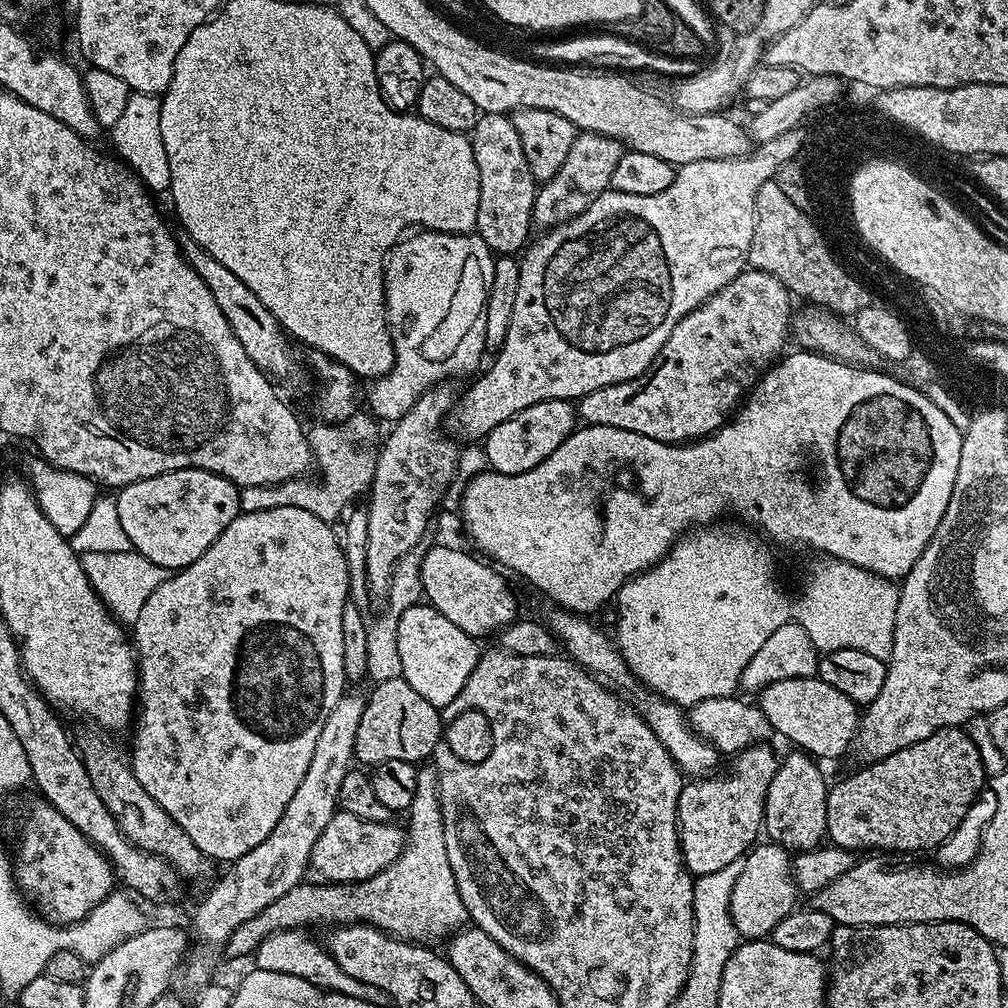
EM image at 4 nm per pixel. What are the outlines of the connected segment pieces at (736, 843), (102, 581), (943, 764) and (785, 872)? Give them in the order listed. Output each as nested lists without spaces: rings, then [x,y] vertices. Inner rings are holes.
[[[767,743],[751,744],[731,757],[732,769],[728,777],[713,775],[711,778],[692,778],[687,781],[678,798],[678,814],[676,823],[680,825],[680,852],[684,855],[684,867],[693,877],[712,874],[714,870],[722,870],[729,862],[741,859],[757,843],[764,823],[764,799],[766,790],[776,773],[778,756],[768,749]]]
[[[135,550],[131,552],[85,552],[79,553],[80,565],[90,582],[90,586],[100,601],[105,604],[108,611],[121,622],[134,622],[146,598],[166,582],[170,574],[169,569],[158,566],[158,562],[150,562],[142,553]]]
[[[963,727],[943,728],[934,734],[930,734],[930,738],[922,738],[922,742],[914,742],[914,746],[906,746],[902,750],[898,750],[894,754],[890,754],[881,760],[874,760],[865,763],[864,768],[860,768],[857,772],[852,772],[849,776],[841,778],[837,784],[833,783],[828,789],[828,801],[826,802],[826,833],[827,839],[831,841],[835,847],[848,848],[854,854],[860,854],[863,848],[881,848],[884,852],[920,852],[923,848],[936,848],[943,840],[948,840],[952,836],[952,831],[959,826],[964,820],[964,815],[972,808],[972,803],[976,800],[976,795],[980,792],[980,787],[985,787],[986,773],[982,766],[982,758],[978,754],[978,746],[974,746],[974,742],[968,737],[967,731]]]
[[[771,842],[757,843],[747,853],[742,874],[738,874],[738,882],[734,882],[734,894],[730,894],[730,918],[741,938],[763,940],[771,937],[774,926],[794,911],[796,896],[798,889],[790,875],[789,849]]]

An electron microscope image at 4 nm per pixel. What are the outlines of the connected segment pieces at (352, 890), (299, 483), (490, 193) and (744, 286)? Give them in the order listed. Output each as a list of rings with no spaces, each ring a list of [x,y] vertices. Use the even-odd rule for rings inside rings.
[[[424,766],[416,773],[416,793],[414,802],[406,819],[406,843],[402,854],[390,866],[386,866],[384,872],[379,872],[374,878],[354,884],[333,884],[331,882],[301,882],[294,886],[294,890],[286,890],[278,902],[270,902],[266,910],[262,910],[254,918],[242,922],[228,938],[226,945],[227,955],[248,956],[255,953],[256,947],[262,943],[272,932],[278,932],[281,928],[303,929],[304,924],[328,924],[327,926],[339,926],[342,924],[366,924],[370,923],[375,928],[389,932],[400,940],[411,940],[413,944],[425,946],[435,945],[435,940],[447,941],[449,937],[465,927],[468,920],[468,911],[462,902],[462,894],[458,894],[458,886],[454,878],[454,870],[450,866],[450,858],[446,854],[446,842],[444,841],[444,823],[442,822],[442,810],[440,809],[440,793],[436,791],[436,769],[432,766]]]
[[[358,410],[350,418],[338,424],[325,424],[316,422],[312,428],[307,429],[305,436],[308,445],[312,450],[313,465],[320,476],[318,480],[310,480],[308,476],[296,477],[284,483],[262,486],[250,486],[240,488],[239,508],[241,512],[256,513],[258,510],[281,508],[282,506],[297,506],[300,510],[307,510],[310,514],[316,514],[323,520],[334,522],[335,519],[345,510],[346,506],[354,501],[359,495],[365,495],[371,488],[374,470],[377,469],[377,449],[360,448],[360,442],[379,443],[382,438],[382,428],[379,421],[369,411]]]
[[[486,112],[477,115],[470,139],[480,183],[475,235],[486,242],[493,254],[511,256],[519,253],[534,232],[532,207],[536,201],[538,182],[530,174],[530,166],[526,166],[526,154],[522,150],[518,130],[514,130],[511,115]]]
[[[742,270],[726,286],[722,286],[722,290],[718,290],[706,302],[699,304],[693,312],[686,314],[686,318],[682,318],[682,322],[678,322],[678,326],[674,326],[670,338],[666,338],[662,350],[658,350],[658,354],[652,359],[652,365],[642,374],[638,374],[638,378],[630,378],[626,382],[611,384],[610,386],[599,388],[590,394],[580,397],[578,401],[579,419],[583,421],[585,425],[597,424],[598,426],[614,426],[618,430],[630,430],[634,434],[642,434],[646,438],[654,438],[663,444],[691,442],[712,435],[717,428],[724,425],[729,417],[733,415],[734,409],[745,399],[749,389],[755,385],[756,381],[760,379],[763,373],[768,371],[774,358],[779,357],[781,353],[785,351],[785,349],[783,350],[784,339],[788,336],[788,319],[792,316],[792,303],[794,303],[792,293],[788,291],[788,287],[780,282],[774,274],[755,270]]]

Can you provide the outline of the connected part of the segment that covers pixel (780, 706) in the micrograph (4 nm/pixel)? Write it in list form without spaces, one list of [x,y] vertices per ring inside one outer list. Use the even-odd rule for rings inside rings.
[[[819,675],[786,678],[782,682],[770,682],[758,693],[758,703],[762,714],[766,714],[766,722],[770,722],[773,733],[778,737],[785,736],[797,749],[803,750],[813,758],[820,756],[840,756],[847,748],[853,747],[860,731],[861,709],[842,690],[834,690],[830,682],[822,682]]]

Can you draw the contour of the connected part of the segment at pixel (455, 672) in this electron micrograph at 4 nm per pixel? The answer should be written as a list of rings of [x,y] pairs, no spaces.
[[[427,602],[410,606],[402,618],[398,618],[398,654],[402,661],[402,679],[414,686],[415,692],[422,694],[422,698],[426,698],[426,702],[435,708],[442,710],[450,706],[450,702],[458,698],[462,686],[466,686],[466,678],[470,678],[482,655],[482,648],[476,644],[479,644],[477,637],[466,634],[466,630],[458,630],[458,626],[454,626],[446,614],[438,614],[438,610]]]

